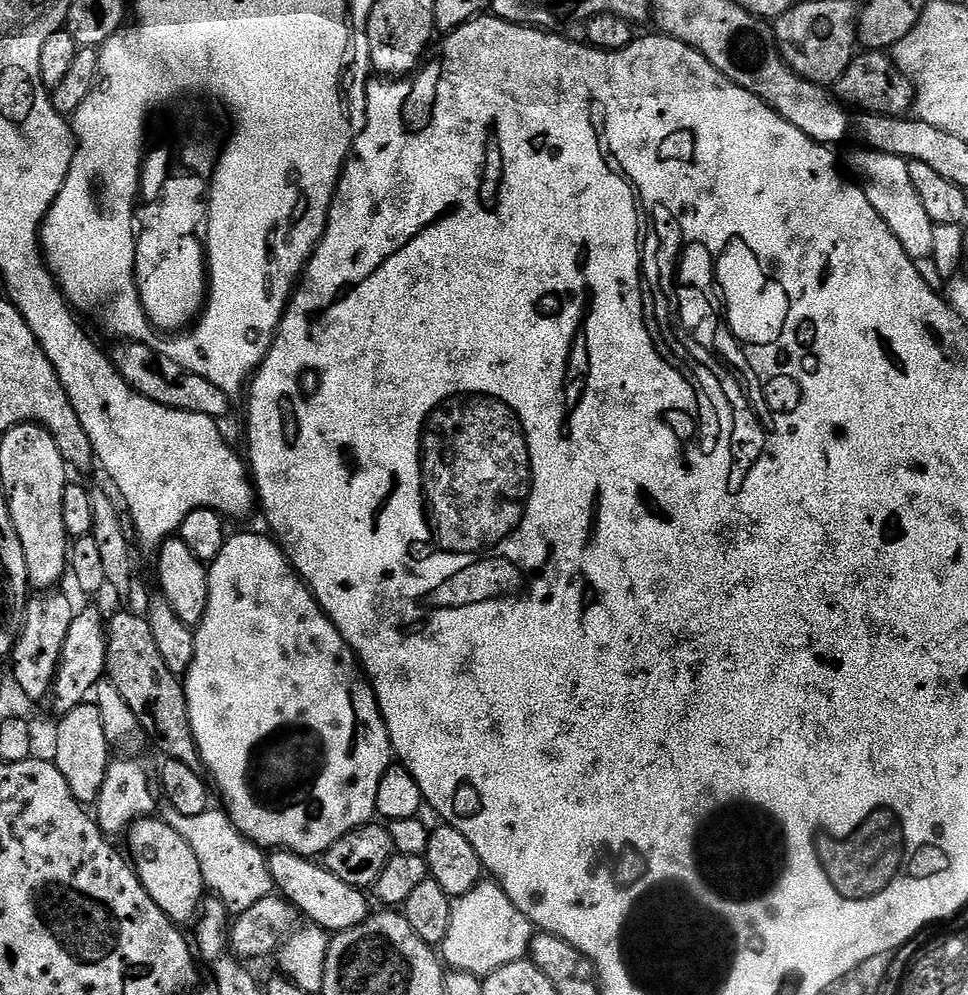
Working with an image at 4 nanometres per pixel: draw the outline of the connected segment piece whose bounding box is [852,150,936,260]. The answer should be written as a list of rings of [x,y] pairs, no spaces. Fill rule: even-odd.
[[[859,150],[852,156],[852,168],[856,171],[855,179],[860,188],[870,198],[870,206],[878,210],[882,222],[890,226],[894,238],[902,242],[902,250],[912,260],[926,258],[934,250],[934,230],[930,214],[922,207],[922,198],[918,198],[918,190],[914,190],[914,182],[910,182],[909,161],[894,154],[882,154],[871,150]]]

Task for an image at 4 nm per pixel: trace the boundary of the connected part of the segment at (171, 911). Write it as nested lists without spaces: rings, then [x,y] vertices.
[[[163,818],[137,820],[126,833],[130,863],[136,870],[146,894],[158,902],[158,906],[177,926],[191,925],[195,921],[206,896],[202,866],[194,858],[194,850],[186,846],[186,838],[178,834]]]

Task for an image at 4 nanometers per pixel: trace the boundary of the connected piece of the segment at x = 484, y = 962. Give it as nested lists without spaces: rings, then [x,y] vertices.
[[[481,882],[466,894],[455,897],[450,910],[450,930],[442,945],[442,960],[449,969],[469,972],[481,978],[510,962],[528,956],[534,925],[495,882]]]

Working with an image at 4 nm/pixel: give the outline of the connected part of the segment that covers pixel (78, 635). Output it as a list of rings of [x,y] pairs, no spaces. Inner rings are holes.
[[[80,608],[76,617],[70,622],[70,634],[66,634],[60,667],[56,670],[56,680],[52,684],[50,700],[56,714],[74,710],[74,706],[85,703],[95,693],[96,683],[105,679],[108,667],[108,629],[106,616],[96,608]]]

